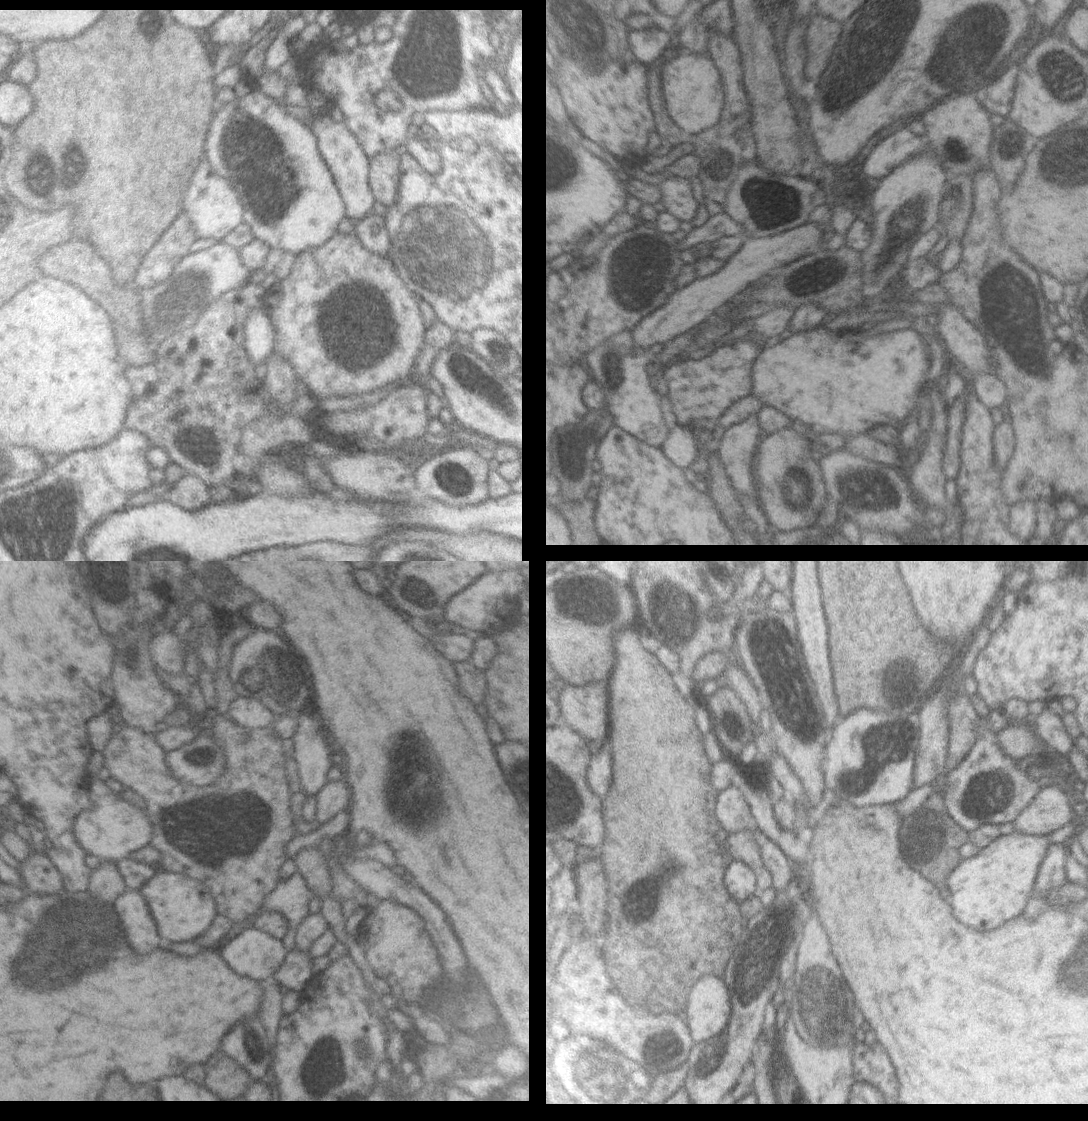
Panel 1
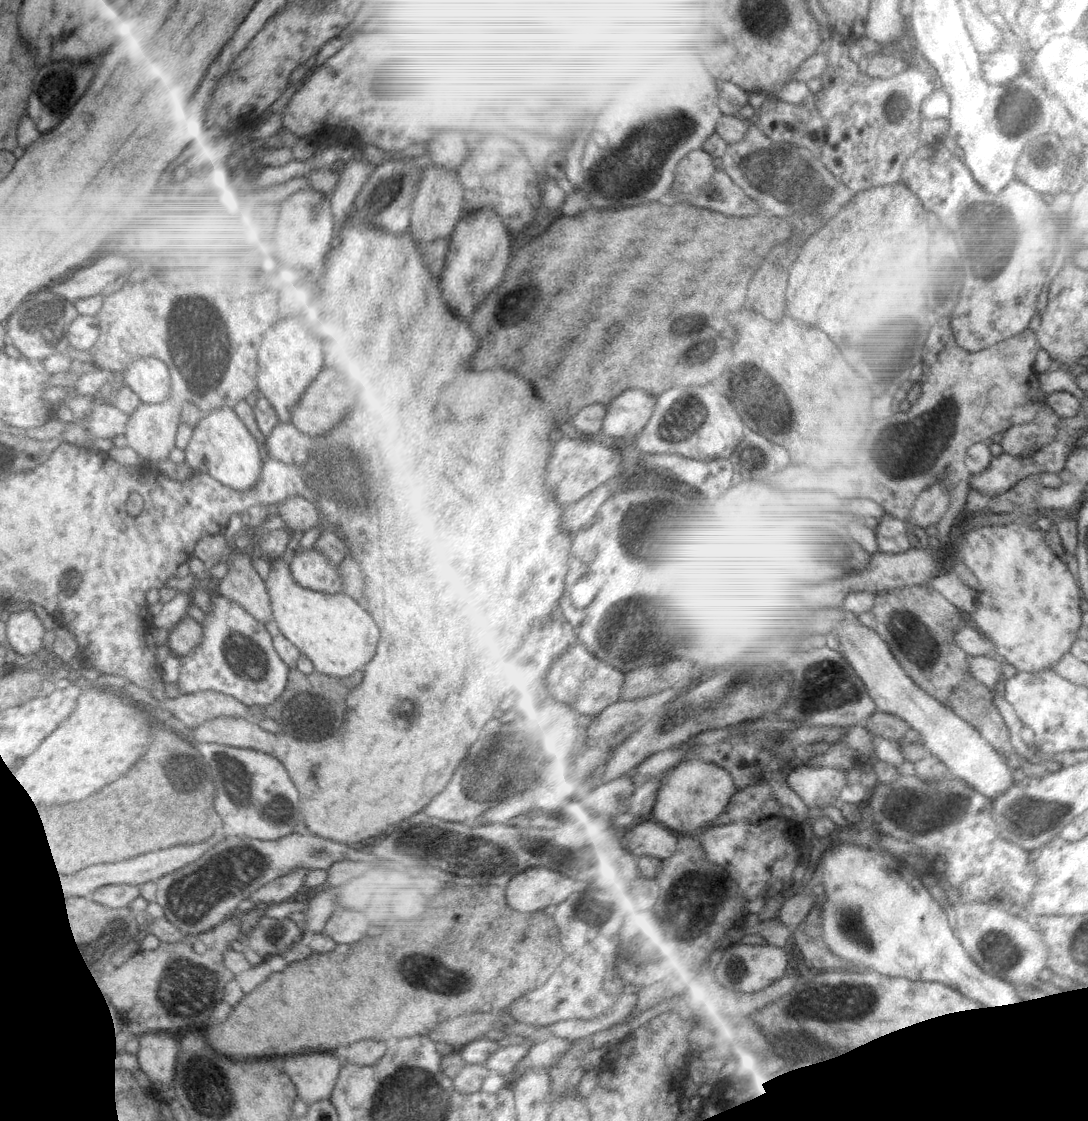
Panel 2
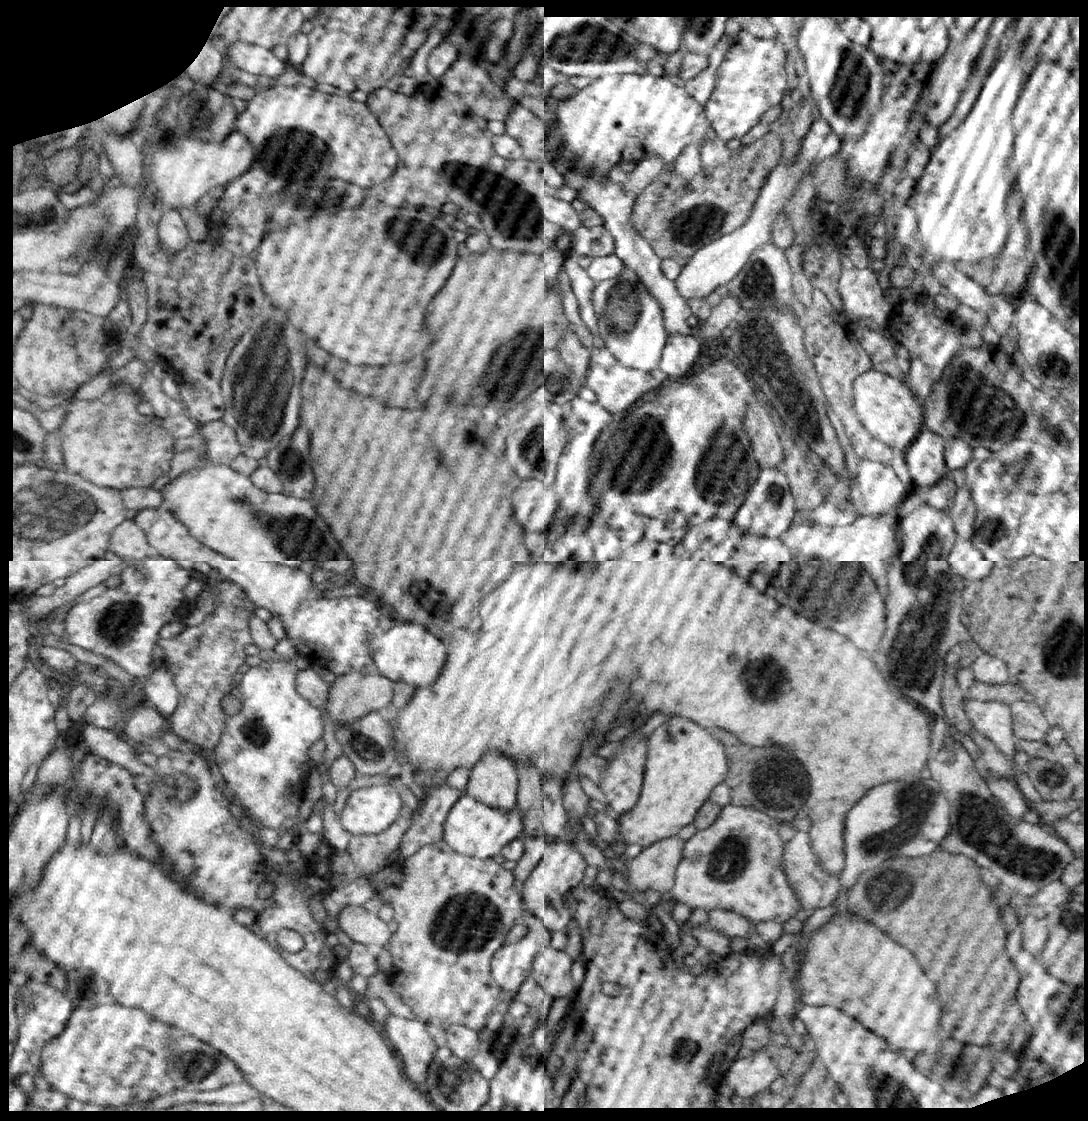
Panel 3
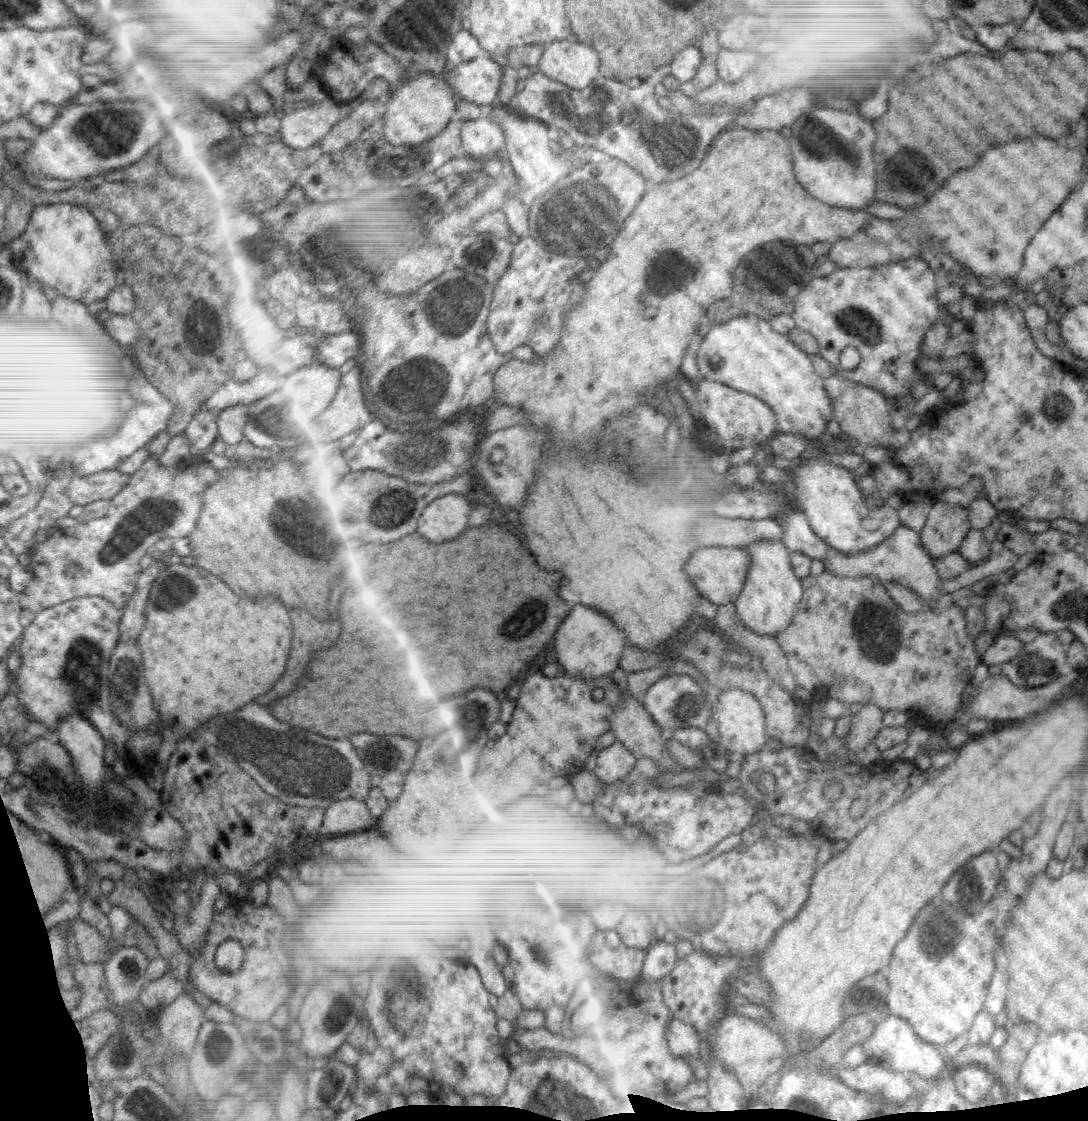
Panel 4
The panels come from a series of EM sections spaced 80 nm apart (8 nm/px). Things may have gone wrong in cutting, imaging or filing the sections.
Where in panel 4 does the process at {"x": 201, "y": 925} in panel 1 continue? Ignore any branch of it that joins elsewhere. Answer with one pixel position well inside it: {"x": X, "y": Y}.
{"x": 766, "y": 606}

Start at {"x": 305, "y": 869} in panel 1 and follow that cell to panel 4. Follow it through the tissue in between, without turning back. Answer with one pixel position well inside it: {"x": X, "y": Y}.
{"x": 865, "y": 726}

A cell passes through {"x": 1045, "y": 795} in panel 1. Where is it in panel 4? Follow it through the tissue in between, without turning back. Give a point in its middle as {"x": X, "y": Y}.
{"x": 860, "y": 414}

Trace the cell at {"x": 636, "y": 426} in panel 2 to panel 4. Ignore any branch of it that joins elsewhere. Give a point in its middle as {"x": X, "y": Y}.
{"x": 443, "y": 520}

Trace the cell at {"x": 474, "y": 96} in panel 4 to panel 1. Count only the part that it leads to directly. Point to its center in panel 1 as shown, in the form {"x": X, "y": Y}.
{"x": 646, "y": 47}

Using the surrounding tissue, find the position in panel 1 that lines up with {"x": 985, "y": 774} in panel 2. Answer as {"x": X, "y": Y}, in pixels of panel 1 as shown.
{"x": 662, "y": 321}

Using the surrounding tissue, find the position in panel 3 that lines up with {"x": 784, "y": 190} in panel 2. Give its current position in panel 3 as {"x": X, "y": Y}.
{"x": 277, "y": 385}

